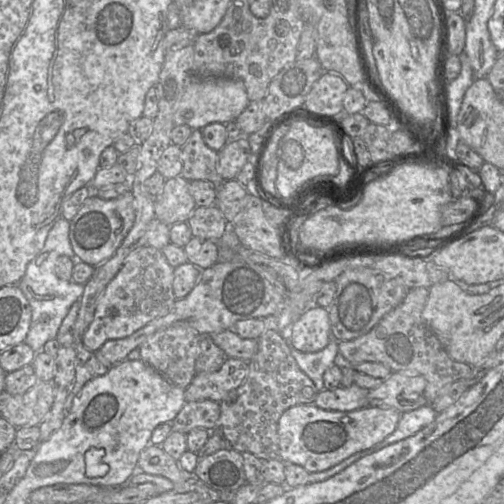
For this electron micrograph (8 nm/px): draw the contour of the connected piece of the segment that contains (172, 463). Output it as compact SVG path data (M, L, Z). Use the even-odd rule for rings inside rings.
M149 444L139 455L138 469L151 475L163 476L173 482L174 486L190 478L188 473L180 468L177 460L168 455L161 446Z

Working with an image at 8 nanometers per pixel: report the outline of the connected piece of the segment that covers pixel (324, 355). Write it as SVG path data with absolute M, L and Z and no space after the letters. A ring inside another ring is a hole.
M330 328L330 341L327 346L315 353L304 353L293 347L289 339L286 341L291 355L302 370L315 384L320 392L324 389L323 375L327 368L334 364L334 358L338 353L338 341Z

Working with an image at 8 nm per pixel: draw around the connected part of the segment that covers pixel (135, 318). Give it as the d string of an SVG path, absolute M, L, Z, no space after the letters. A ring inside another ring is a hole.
M148 245L134 250L99 299L93 321L82 336L83 345L96 352L106 341L130 336L155 318L167 314L176 301L173 277L174 268L161 250Z

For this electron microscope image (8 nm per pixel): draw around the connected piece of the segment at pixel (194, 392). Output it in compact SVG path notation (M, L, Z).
M227 358L217 371L197 373L185 389L185 400L212 400L220 403L244 382L247 373L248 362L238 358Z

